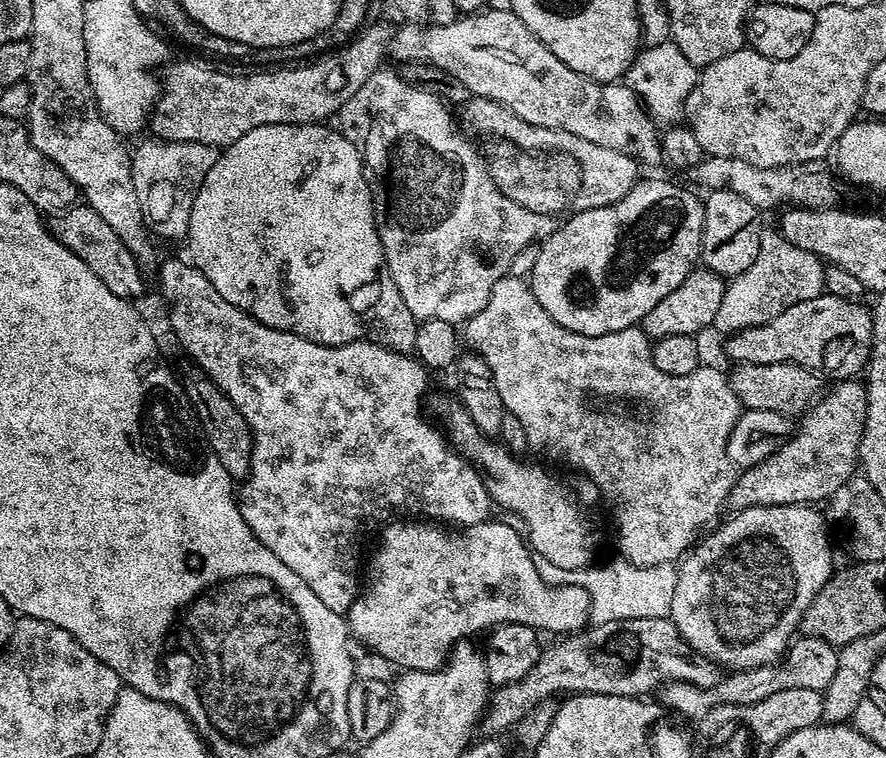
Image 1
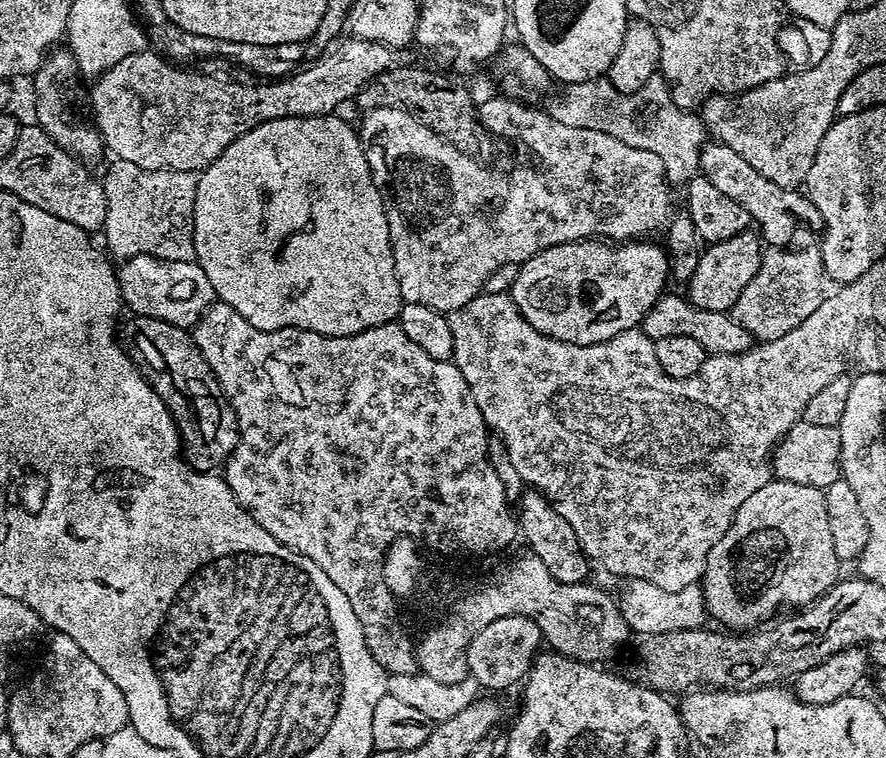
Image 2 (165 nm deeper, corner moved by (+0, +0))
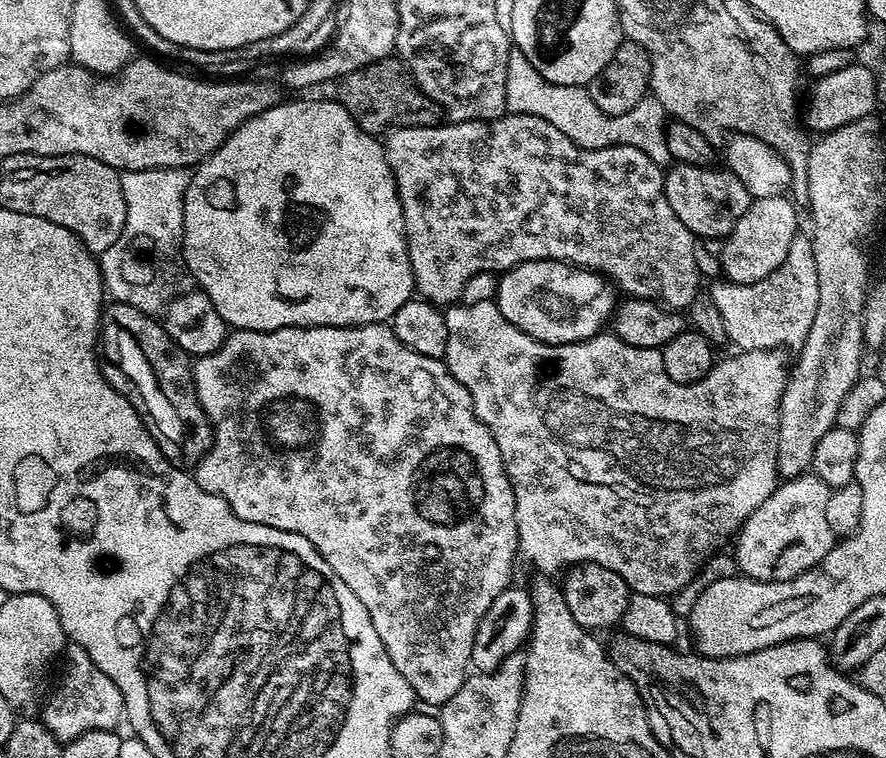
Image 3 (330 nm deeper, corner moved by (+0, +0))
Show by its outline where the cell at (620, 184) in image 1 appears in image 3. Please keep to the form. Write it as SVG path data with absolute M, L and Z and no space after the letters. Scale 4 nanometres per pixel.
M508 112L497 120L462 120L419 128L393 128L383 137L382 143L388 165L394 174L398 198L402 202L404 234L408 237L408 261L412 267L416 292L437 306L457 303L462 294L462 286L466 286L466 282L469 278L474 278L474 274L503 274L509 268L531 260L565 260L578 268L586 268L590 272L608 277L625 297L652 300L671 310L686 310L701 291L700 268L696 265L697 237L692 235L689 228L682 226L678 214L670 210L670 202L666 202L664 193L664 172L661 165L646 158L642 150L634 150L634 146L614 144L611 148L579 148L577 144L570 142L570 138L566 138L566 134L562 134L562 130L550 126L550 122L517 112Z

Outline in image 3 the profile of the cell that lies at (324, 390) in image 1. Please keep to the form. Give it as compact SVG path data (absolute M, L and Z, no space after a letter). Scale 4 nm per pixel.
M387 323L363 324L357 328L279 328L273 332L237 328L225 335L219 350L193 363L192 377L198 402L202 402L202 410L206 410L212 422L212 449L194 469L198 486L221 496L230 510L246 522L302 534L330 562L330 570L354 590L358 602L366 606L366 614L370 614L370 622L374 622L374 630L378 630L378 638L382 638L394 670L410 682L417 701L424 706L443 706L450 702L469 675L474 634L478 622L482 622L482 614L513 583L512 563L518 560L520 546L512 484L504 473L498 442L494 442L488 427L476 417L466 386L450 374L443 359L426 358L402 346Z

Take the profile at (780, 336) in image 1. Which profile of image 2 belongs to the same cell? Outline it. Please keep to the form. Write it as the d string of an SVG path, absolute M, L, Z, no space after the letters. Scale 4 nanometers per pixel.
M671 292L656 300L641 320L640 329L654 341L668 337L693 338L701 343L704 352L711 356L744 353L754 343L754 337L733 319L731 313L702 310L689 303L683 295L676 296Z

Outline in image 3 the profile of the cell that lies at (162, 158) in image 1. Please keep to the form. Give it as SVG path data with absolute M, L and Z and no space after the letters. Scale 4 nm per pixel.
M151 168L150 170L134 170L133 172L124 172L120 177L122 182L122 194L126 198L126 226L122 226L122 234L118 234L118 242L114 242L114 246L110 246L110 250L99 253L98 263L100 265L100 274L104 277L104 286L107 295L111 297L115 303L129 304L139 310L139 312L146 312L149 314L163 313L164 309L168 307L171 300L176 299L177 296L184 295L185 285L180 285L180 279L186 276L186 269L184 261L181 259L182 249L184 247L184 195L188 189L188 183L192 177L192 172L186 168Z

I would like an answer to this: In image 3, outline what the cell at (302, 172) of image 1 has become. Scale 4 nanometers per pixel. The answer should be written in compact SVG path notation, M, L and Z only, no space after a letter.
M285 99L283 102L275 104L270 110L242 122L242 126L235 128L226 138L226 142L222 142L222 146L218 146L218 150L214 150L205 160L201 160L199 164L195 165L188 183L188 189L184 195L184 247L182 249L184 267L190 273L190 276L193 276L200 283L197 284L199 291L205 292L210 298L210 302L214 302L214 310L218 310L218 314L223 318L225 325L231 326L233 329L249 328L255 332L273 332L279 328L357 328L363 324L383 324L391 321L392 316L398 314L398 310L402 310L402 306L406 306L408 300L413 299L416 292L416 283L414 282L412 267L408 261L408 237L404 234L402 202L398 198L394 174L388 165L384 145L373 133L364 131L361 125L354 122L354 118L350 118L350 114L342 107L339 99L287 100Z

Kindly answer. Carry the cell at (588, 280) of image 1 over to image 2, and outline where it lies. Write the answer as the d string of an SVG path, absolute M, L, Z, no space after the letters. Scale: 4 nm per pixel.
M593 238L590 240L575 240L569 244L550 246L546 250L542 250L538 254L531 256L525 264L520 265L518 278L514 282L510 293L512 301L518 306L518 310L526 318L526 322L530 322L530 326L534 326L534 330L538 330L550 338L561 340L562 342L570 342L571 344L597 344L598 342L606 342L626 330L637 327L650 308L654 306L656 300L666 292L664 283L669 283L670 280L668 275L668 253L661 245L659 248L656 244L648 243L652 242L605 242L603 239Z

